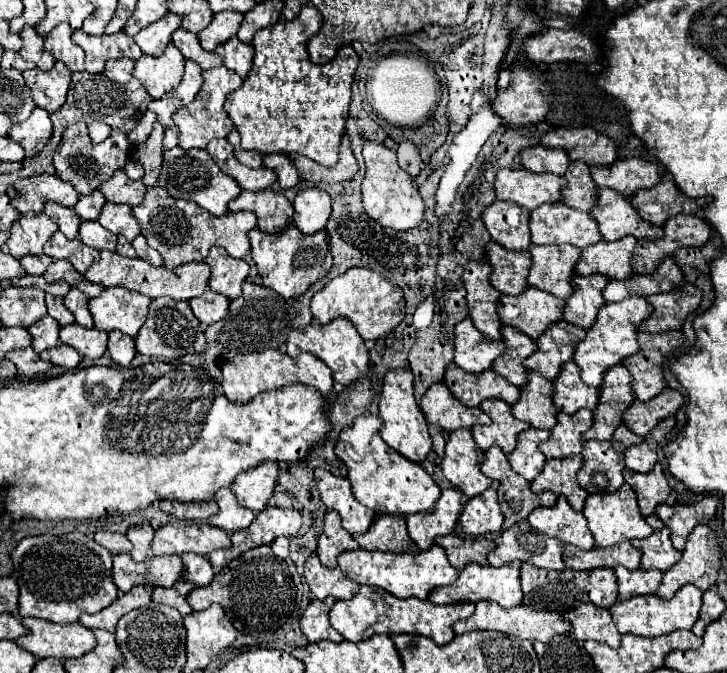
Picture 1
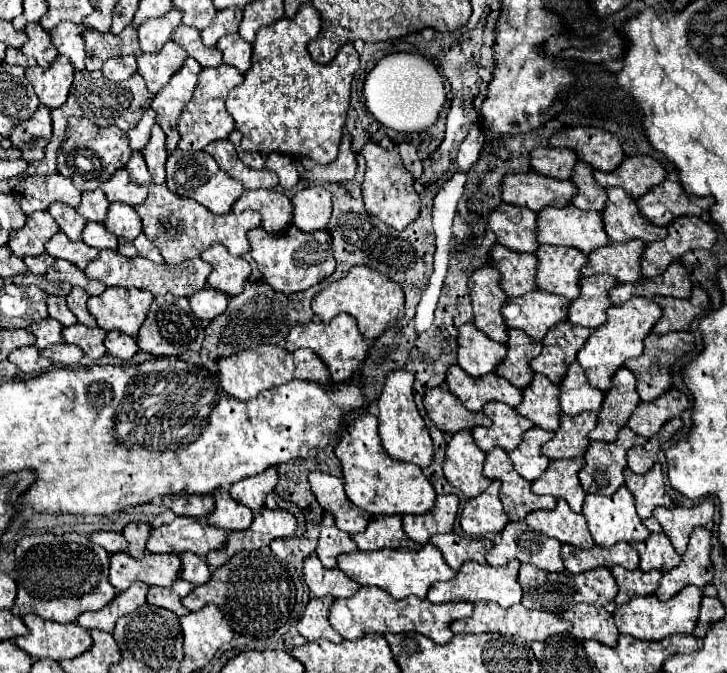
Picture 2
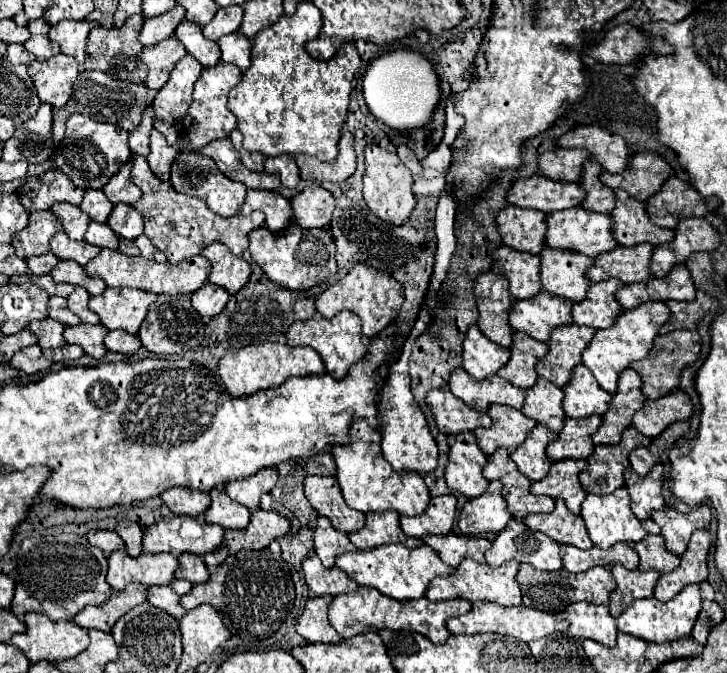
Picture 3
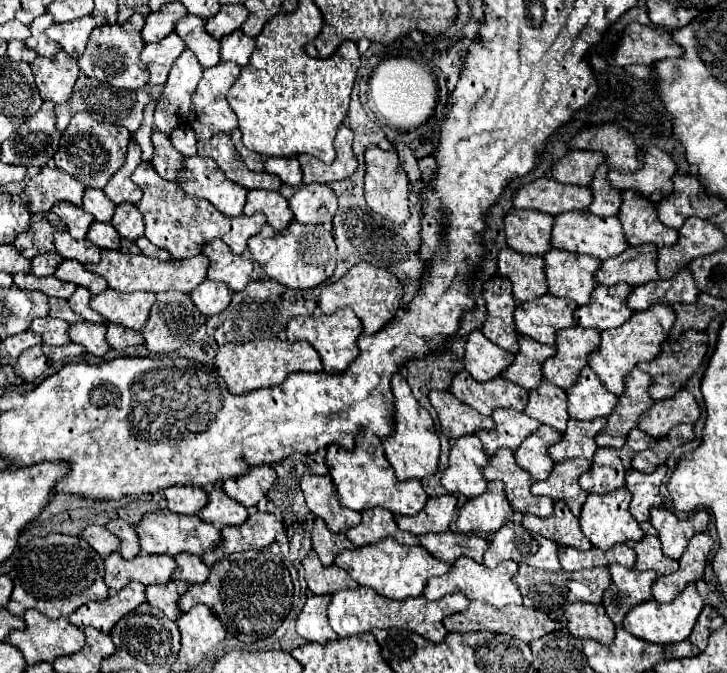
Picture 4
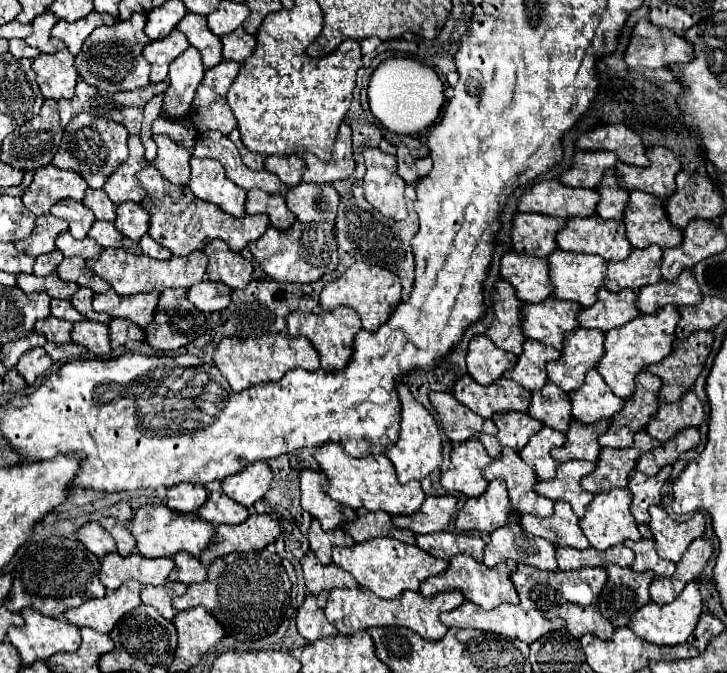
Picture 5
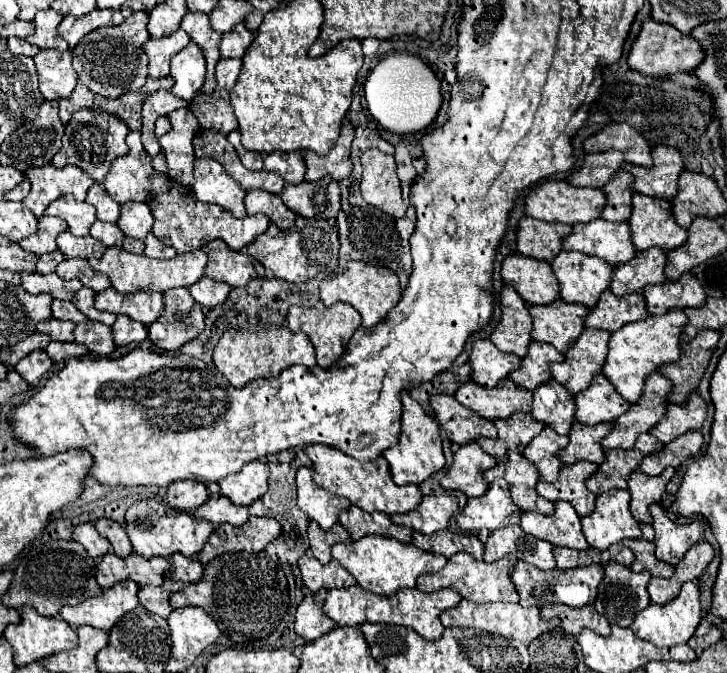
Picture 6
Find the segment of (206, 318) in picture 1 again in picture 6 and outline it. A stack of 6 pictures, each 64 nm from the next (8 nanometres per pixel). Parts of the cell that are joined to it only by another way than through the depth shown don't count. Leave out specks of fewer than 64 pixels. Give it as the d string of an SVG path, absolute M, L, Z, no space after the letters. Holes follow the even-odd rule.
M202 276L196 284L190 286L192 298L194 298L198 304L202 304L204 308L208 308L208 310L224 304L228 292L230 292L230 286L228 286L228 284L216 282L216 280L208 278L208 276Z

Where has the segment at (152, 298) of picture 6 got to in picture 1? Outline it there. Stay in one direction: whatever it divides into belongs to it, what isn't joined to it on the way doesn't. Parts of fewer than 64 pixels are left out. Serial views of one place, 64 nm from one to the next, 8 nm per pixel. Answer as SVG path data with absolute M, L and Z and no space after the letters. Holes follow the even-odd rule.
M104 288L96 298L90 298L90 314L94 328L112 332L120 330L128 336L136 336L146 322L150 298L126 288Z

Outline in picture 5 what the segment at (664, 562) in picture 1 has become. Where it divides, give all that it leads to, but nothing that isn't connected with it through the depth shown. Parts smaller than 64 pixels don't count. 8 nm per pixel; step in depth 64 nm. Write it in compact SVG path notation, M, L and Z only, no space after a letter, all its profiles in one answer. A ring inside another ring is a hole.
M626 540L624 542L628 548L632 548L636 552L636 560L632 564L632 570L636 572L646 572L646 570L656 570L656 566L660 564L660 558L656 554L656 544L654 540L638 540L638 542L632 542L632 540Z

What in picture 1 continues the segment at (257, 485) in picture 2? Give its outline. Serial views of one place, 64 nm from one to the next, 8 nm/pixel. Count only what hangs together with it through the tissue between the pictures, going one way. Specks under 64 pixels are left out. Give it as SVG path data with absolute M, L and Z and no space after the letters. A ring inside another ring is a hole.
M264 462L240 474L232 484L232 492L244 508L250 508L254 514L258 514L266 508L268 498L274 492L276 480L278 480L278 464Z

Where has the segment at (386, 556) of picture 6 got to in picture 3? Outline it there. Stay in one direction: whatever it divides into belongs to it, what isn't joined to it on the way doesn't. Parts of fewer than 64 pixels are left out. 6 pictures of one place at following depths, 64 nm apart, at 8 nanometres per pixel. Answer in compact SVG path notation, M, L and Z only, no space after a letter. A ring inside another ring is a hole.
M384 544L372 550L354 550L348 554L340 554L336 558L336 566L342 568L360 586L372 586L378 592L396 600L422 598L428 584L436 576L450 576L454 572L454 568L448 568L426 544L418 548L406 548L404 544Z

